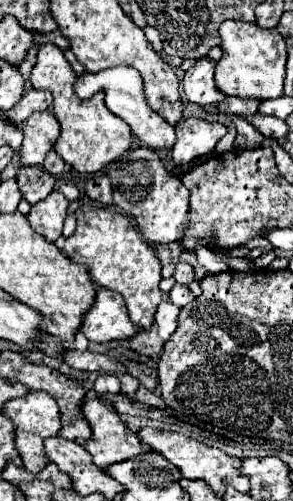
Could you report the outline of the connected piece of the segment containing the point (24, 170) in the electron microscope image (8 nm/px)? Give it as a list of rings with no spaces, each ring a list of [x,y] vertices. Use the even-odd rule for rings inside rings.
[[[41,165],[31,167],[19,167],[17,169],[17,183],[23,193],[23,199],[27,199],[31,205],[45,199],[55,185],[55,179],[51,173],[47,173]]]

